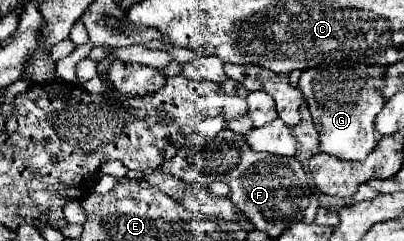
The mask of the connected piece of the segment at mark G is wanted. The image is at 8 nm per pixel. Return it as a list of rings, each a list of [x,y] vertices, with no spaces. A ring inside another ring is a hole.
[[[313,67],[301,73],[299,89],[305,95],[315,127],[321,135],[323,153],[343,161],[363,161],[375,149],[375,117],[385,103],[381,87],[349,87],[347,81],[337,81],[337,67]]]

